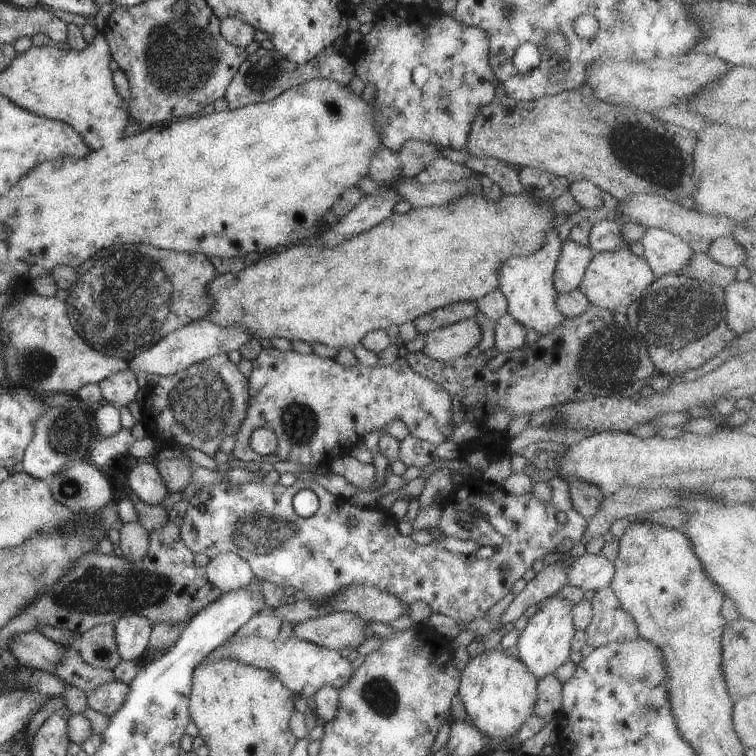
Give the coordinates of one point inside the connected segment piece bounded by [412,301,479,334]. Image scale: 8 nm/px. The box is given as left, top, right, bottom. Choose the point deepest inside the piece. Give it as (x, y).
(459, 310)

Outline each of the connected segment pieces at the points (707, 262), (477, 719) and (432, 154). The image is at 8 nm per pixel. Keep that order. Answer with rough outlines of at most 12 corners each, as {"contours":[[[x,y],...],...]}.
{"contours":[[[694,252],[677,275],[725,290],[737,269],[716,263],[708,253]],[[499,644],[470,658],[459,695],[504,739],[533,714],[537,682]],[[408,140],[396,152],[400,177],[415,178],[440,155],[437,146]]]}

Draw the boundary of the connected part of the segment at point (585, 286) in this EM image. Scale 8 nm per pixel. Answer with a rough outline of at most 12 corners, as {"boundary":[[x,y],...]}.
{"boundary":[[629,248],[596,254],[579,290],[625,310],[657,279]]}

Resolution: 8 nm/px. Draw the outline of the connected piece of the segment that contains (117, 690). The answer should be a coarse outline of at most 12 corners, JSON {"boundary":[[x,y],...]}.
{"boundary":[[114,678],[88,691],[90,709],[110,717],[129,686]]}

